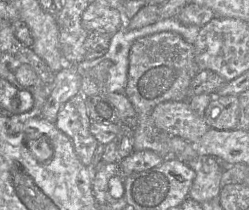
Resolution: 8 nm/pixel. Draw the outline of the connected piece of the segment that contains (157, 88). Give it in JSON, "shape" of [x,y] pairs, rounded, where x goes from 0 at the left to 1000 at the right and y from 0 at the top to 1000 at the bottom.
{"shape":[[[663,148],[562,176],[538,195],[522,229],[510,405],[498,448],[534,495],[554,576],[538,605],[538,719],[606,714],[663,757],[683,748],[683,705],[671,690],[671,633],[647,624],[610,567],[614,519],[667,481],[751,481],[755,424],[775,371],[795,352],[799,324],[783,290],[779,214],[759,210],[739,181],[703,152]]]}

